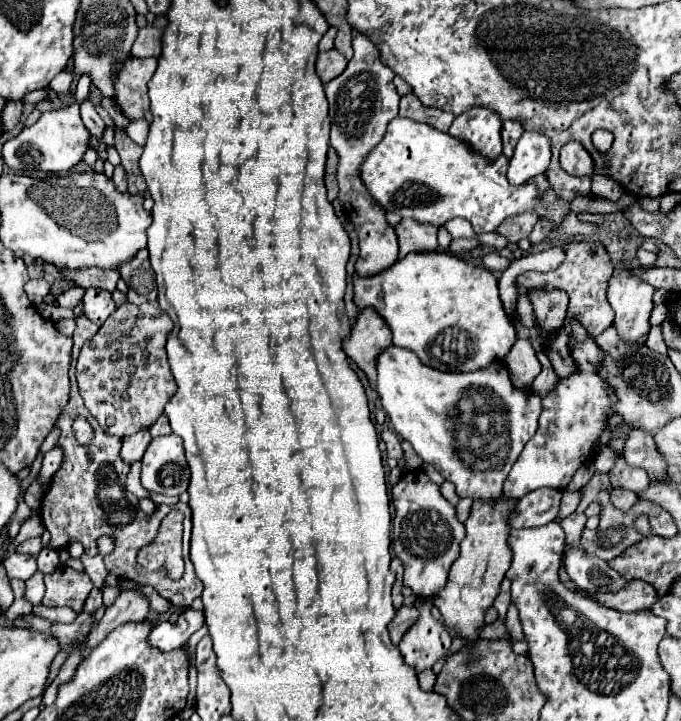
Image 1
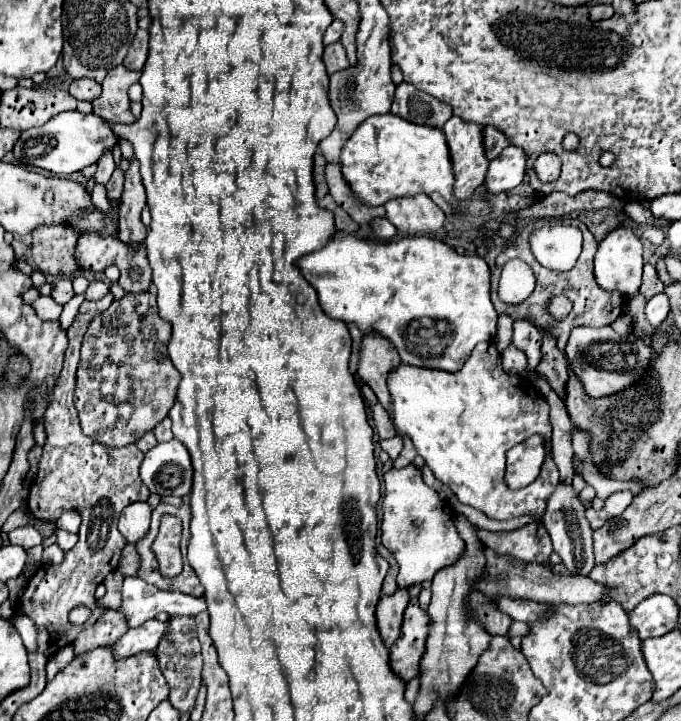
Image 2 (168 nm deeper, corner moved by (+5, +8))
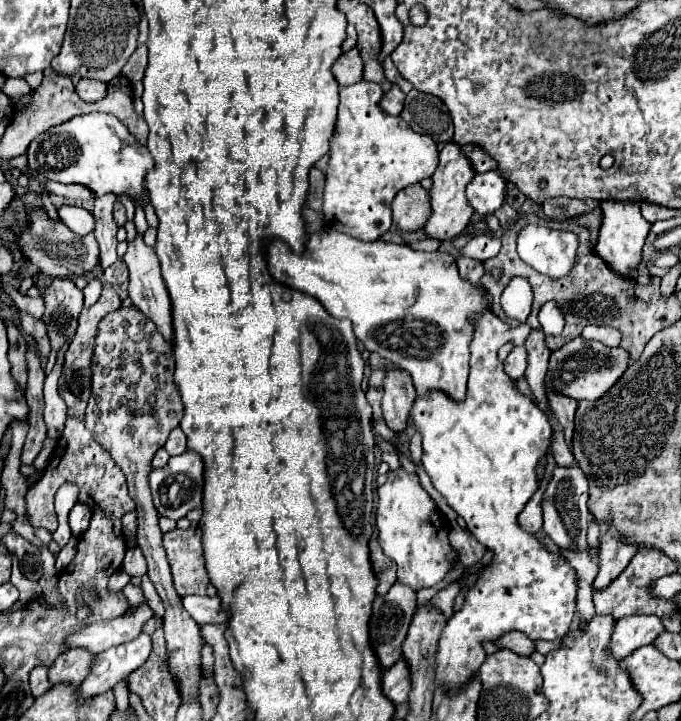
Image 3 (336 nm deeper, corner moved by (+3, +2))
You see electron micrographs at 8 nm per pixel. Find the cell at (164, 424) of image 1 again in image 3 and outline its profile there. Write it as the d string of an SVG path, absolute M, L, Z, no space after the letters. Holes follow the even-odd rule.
M174 428L164 444L164 448L168 450L170 456L178 456L182 452L186 452L186 438L184 438L184 432L180 428Z

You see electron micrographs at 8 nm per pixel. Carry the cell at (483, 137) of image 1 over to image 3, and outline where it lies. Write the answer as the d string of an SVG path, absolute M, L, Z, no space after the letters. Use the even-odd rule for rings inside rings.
M448 142L444 146L444 150L440 152L440 162L436 166L436 172L432 174L432 180L434 180L434 184L430 188L430 208L432 208L432 212L430 212L430 216L428 216L428 220L422 228L428 238L450 240L450 238L464 232L464 228L468 226L470 216L474 212L470 208L470 204L466 202L466 194L464 194L466 184L472 178L474 178L474 170L472 170L468 158L462 154L462 148L454 142Z

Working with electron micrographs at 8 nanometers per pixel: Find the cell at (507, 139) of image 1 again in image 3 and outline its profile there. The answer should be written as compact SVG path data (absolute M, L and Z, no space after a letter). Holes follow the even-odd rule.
M466 144L462 146L466 158L472 162L472 170L476 174L482 174L482 172L490 172L490 170L496 170L496 160L488 158L488 154L480 148L480 146L472 146L472 144Z

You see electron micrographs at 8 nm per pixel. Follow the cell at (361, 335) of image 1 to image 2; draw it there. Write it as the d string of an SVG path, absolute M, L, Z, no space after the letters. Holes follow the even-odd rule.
M368 332L360 340L358 356L360 356L358 376L374 390L380 404L388 410L390 394L386 388L386 374L400 362L400 356L394 344L390 344L390 340L386 340L384 336L378 336L376 332Z

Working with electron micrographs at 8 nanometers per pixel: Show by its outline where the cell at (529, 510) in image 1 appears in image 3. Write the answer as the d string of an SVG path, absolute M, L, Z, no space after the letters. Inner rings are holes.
M494 312L474 314L472 316L474 336L470 342L470 380L468 394L464 402L454 402L446 394L426 394L418 396L410 412L410 420L416 426L416 432L422 434L422 466L430 476L434 488L444 496L448 506L464 518L466 528L476 536L476 540L490 552L494 558L480 572L476 582L466 590L462 608L446 622L434 664L434 682L436 688L442 688L446 694L458 694L466 684L472 682L480 670L486 652L482 642L496 642L504 634L518 630L530 640L556 640L568 634L574 610L576 610L576 572L562 560L558 554L548 552L534 534L528 534L518 524L518 514L524 510L532 494L538 490L536 484L536 464L550 448L552 428L544 412L526 396L522 396L514 382L504 374L502 362L498 360L498 348L506 342L526 342L532 328L528 322L512 328L502 322Z

